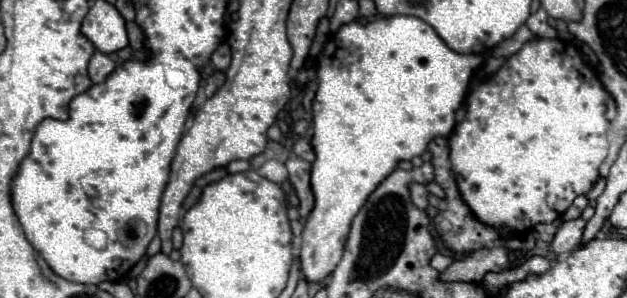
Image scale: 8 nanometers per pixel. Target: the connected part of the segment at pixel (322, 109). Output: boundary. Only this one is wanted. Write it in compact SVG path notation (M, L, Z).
M414 16L372 20L366 26L354 20L336 32L336 42L340 46L332 60L322 60L316 70L318 90L312 104L312 146L316 152L312 164L312 192L316 204L306 220L300 246L300 270L308 282L322 282L334 272L344 252L352 218L396 164L420 156L434 136L450 136L454 114L466 98L474 68L484 62L480 54L458 54L450 50L430 24Z

